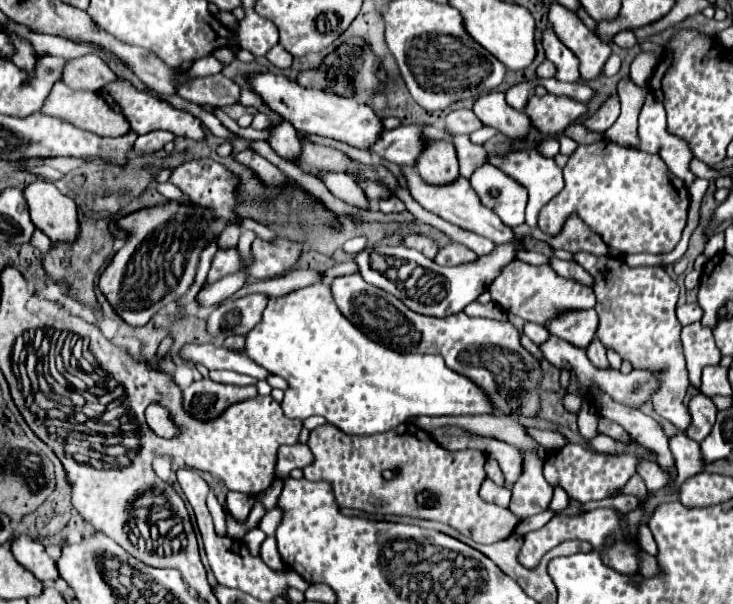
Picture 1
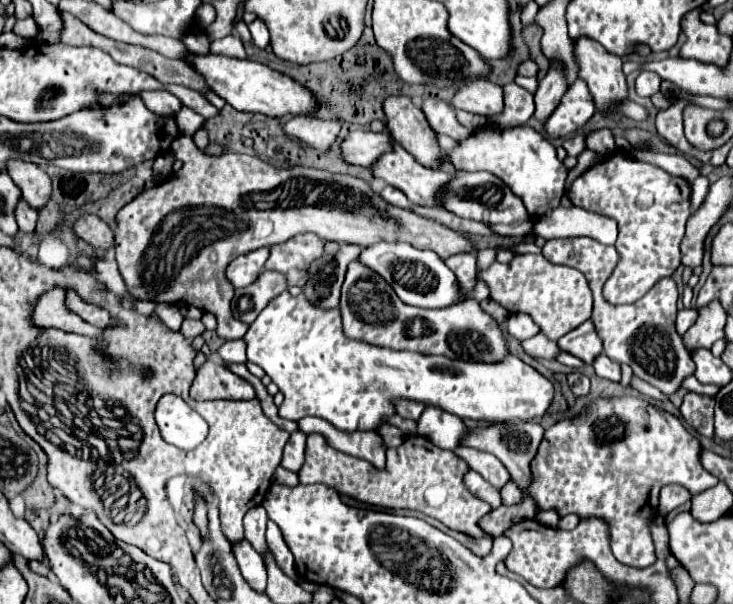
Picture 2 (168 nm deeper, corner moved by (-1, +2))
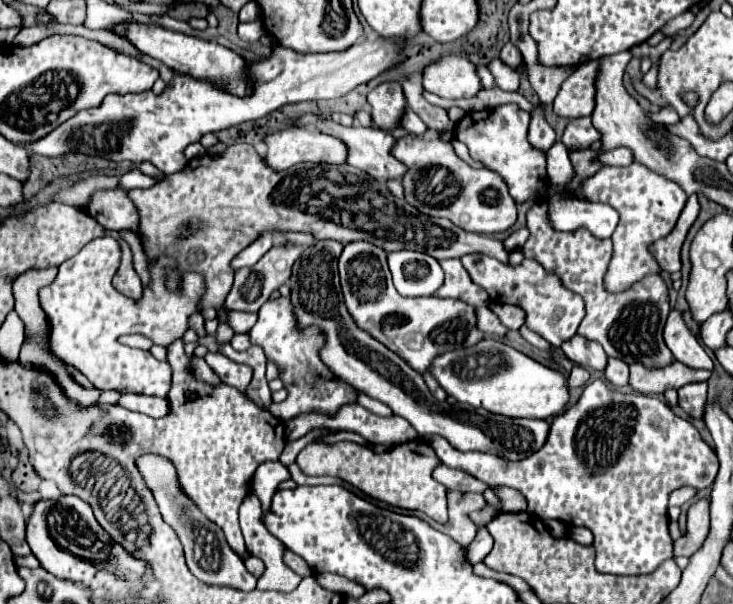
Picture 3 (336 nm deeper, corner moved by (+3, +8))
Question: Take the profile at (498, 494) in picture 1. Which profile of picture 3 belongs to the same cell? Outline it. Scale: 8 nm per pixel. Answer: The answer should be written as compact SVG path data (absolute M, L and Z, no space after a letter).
M445 464L437 466L437 470L433 472L433 478L437 482L441 482L447 490L461 490L461 492L475 492L475 494L483 494L489 486L485 486L485 482L477 480L475 476L463 472L463 470L455 470L455 468L447 468Z

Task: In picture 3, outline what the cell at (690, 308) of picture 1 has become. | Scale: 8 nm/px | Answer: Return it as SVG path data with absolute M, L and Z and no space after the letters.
M671 310L667 324L665 324L665 342L673 352L675 360L683 362L689 368L703 368L713 370L713 360L699 344L699 340L687 328L679 310Z

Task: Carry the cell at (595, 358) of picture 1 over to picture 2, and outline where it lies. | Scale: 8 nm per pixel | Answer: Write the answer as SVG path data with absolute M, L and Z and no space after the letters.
M601 354L593 362L593 368L595 368L597 376L601 376L601 378L607 378L607 380L613 380L613 382L621 382L621 366L617 362L609 360L605 354Z

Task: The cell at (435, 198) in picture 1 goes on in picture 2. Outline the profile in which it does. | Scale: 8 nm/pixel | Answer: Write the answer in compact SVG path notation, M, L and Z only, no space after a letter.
M393 142L393 150L391 152L385 152L381 154L373 164L371 164L371 172L375 178L383 178L387 184L399 188L407 198L409 202L413 204L421 204L421 206L439 206L435 196L437 192L447 184L449 176L453 176L453 172L449 168L443 168L441 172L435 170L435 168L427 168L427 166L421 166L405 148L401 148L401 144Z

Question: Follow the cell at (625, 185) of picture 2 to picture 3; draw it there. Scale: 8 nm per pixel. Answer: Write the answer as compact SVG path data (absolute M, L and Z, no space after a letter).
M633 162L631 166L625 168L603 166L593 176L581 180L581 194L587 200L611 204L621 216L611 236L613 258L605 274L605 290L609 290L611 294L625 292L629 286L639 282L639 278L645 278L649 274L659 274L661 266L653 258L651 246L653 242L671 234L673 226L677 224L677 218L687 202L687 194L681 190L681 186L649 170L647 166L641 166L639 162Z

